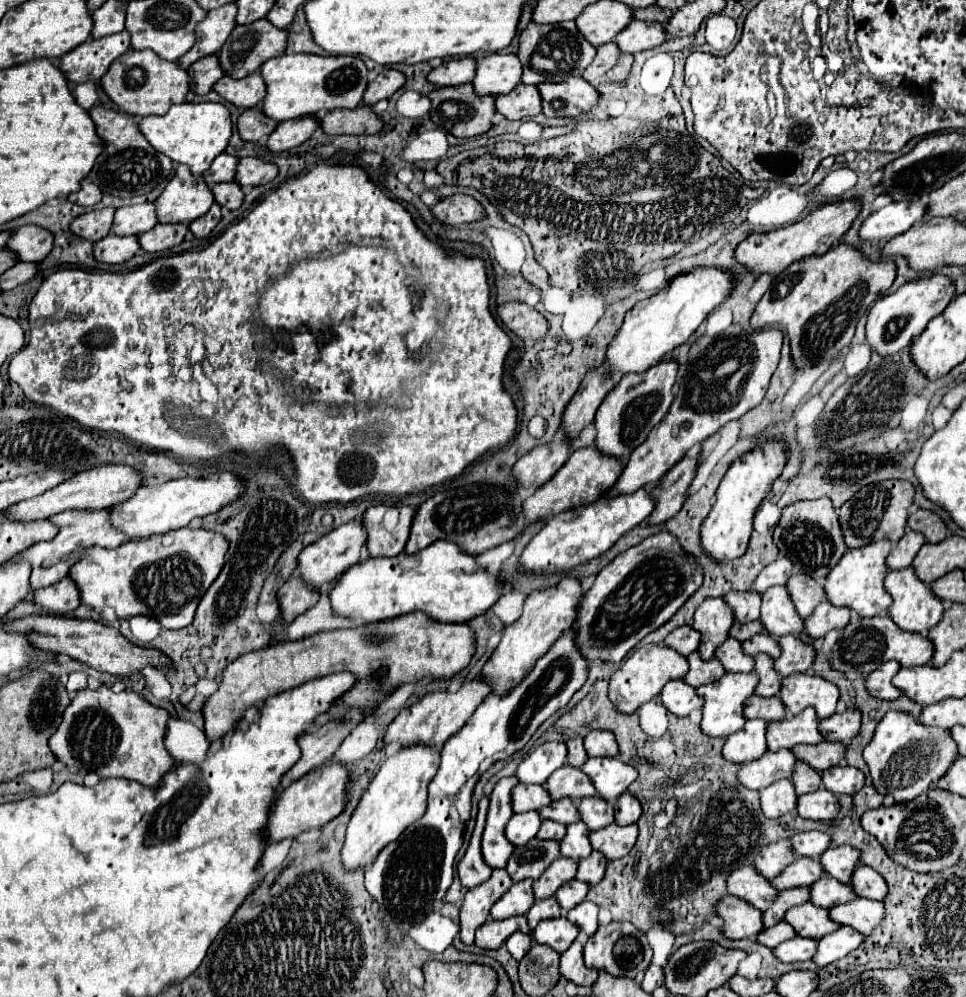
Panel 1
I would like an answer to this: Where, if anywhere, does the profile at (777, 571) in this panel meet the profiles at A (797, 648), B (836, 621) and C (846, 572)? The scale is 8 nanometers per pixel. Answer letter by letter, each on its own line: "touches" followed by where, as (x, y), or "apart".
A: apart
B: apart
C: apart

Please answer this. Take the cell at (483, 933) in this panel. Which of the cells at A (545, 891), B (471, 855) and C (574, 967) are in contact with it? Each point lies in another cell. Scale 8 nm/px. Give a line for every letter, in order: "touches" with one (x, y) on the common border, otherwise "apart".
A: apart
B: apart
C: apart

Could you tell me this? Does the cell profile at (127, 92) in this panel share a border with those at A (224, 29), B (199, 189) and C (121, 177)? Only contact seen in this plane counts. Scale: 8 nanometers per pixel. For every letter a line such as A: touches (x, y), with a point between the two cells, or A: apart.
A: touches (181, 66)
B: apart
C: touches (127, 112)

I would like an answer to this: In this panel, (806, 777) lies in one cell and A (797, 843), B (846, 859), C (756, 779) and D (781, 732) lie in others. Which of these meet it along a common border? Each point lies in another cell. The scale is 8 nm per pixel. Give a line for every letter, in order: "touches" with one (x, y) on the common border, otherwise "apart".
A: apart
B: apart
C: touches (794, 769)
D: apart

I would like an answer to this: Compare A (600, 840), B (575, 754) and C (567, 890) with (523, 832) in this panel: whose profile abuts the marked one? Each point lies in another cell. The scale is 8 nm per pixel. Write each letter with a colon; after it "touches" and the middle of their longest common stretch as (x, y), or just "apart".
A: apart
B: apart
C: apart

